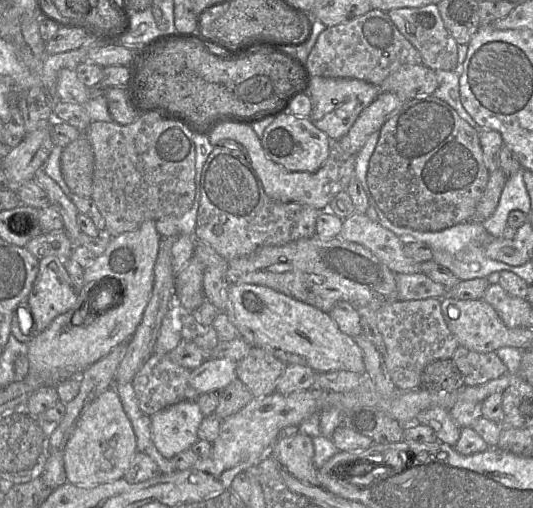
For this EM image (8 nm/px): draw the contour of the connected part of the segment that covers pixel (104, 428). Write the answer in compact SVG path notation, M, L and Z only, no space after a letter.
M110 387L82 411L63 449L67 482L95 487L121 478L137 452L136 436L115 388Z

